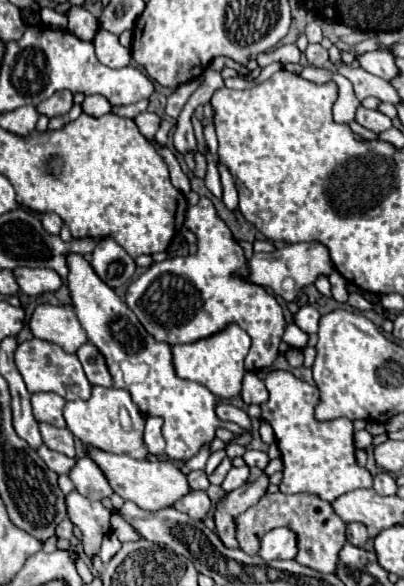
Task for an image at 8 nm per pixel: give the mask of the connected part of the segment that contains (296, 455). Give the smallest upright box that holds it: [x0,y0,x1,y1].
[262,370,372,502]

